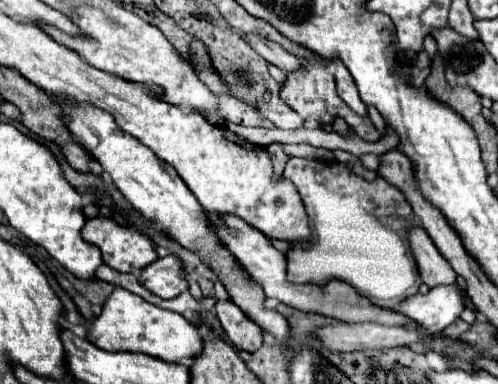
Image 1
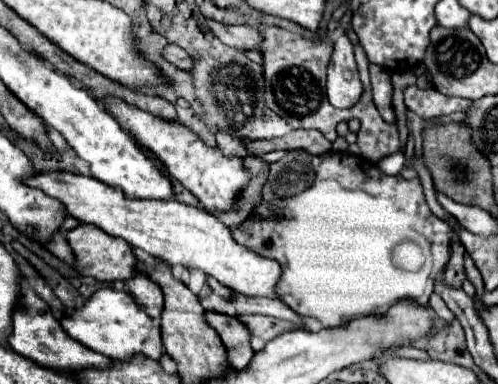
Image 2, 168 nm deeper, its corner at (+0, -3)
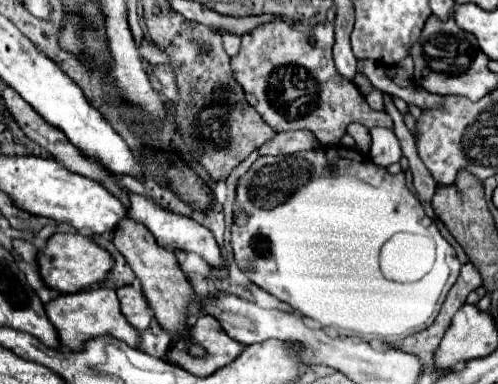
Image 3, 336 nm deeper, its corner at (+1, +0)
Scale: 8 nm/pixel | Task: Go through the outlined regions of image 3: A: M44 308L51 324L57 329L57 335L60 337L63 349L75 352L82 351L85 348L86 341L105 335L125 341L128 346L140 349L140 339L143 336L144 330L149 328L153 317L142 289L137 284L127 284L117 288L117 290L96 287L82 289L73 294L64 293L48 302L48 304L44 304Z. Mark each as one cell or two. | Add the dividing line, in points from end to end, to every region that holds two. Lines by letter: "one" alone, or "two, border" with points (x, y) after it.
A: two, border (116, 290), (115, 293), (120, 302), (120, 310), (124, 317), (142, 332)

